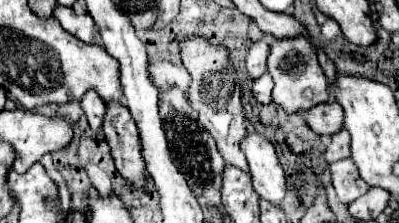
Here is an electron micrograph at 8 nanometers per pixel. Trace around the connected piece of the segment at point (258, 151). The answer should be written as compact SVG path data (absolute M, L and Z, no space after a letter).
M249 132L241 148L249 162L255 192L259 198L271 202L273 206L279 206L287 194L287 178L273 144L267 138L261 138L261 134Z

